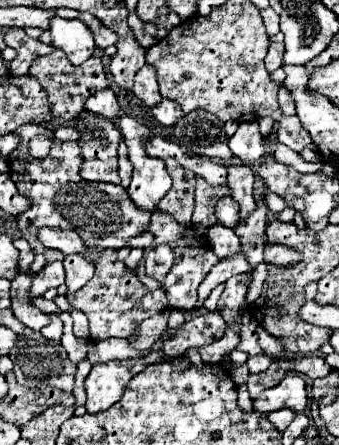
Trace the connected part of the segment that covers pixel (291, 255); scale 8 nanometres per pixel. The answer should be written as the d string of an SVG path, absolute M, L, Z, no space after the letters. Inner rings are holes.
M267 245L265 247L265 263L273 263L273 265L295 265L297 261L301 261L301 255L293 249L281 247L281 245Z

